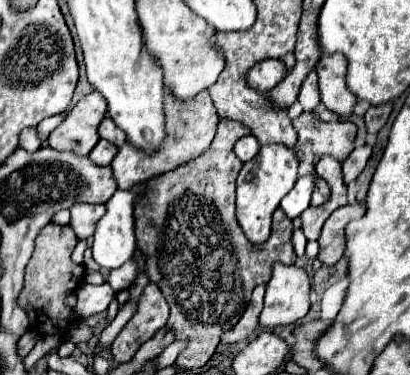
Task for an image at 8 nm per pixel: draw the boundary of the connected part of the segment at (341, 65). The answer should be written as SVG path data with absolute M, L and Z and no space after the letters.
M335 53L333 57L323 55L315 71L319 75L321 101L325 103L325 107L341 117L349 117L353 113L353 107L357 105L357 97L345 85L347 75L345 57L341 57L341 53Z

